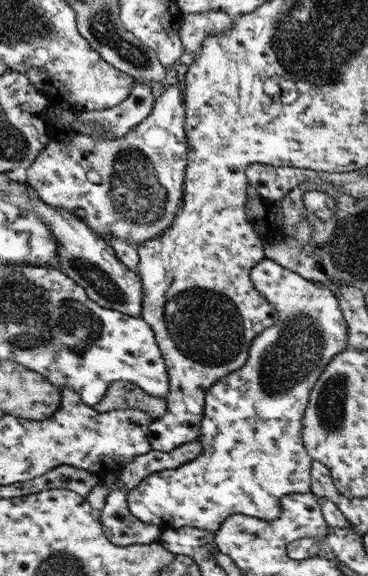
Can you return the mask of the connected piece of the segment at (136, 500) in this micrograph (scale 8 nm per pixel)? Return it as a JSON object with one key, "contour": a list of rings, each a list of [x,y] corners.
{"contour":[[[261,260],[253,269],[250,270],[250,278],[253,280],[254,287],[262,294],[276,308],[276,321],[273,326],[262,330],[257,337],[254,338],[253,344],[249,350],[249,360],[239,370],[230,372],[226,377],[220,378],[219,382],[210,386],[206,392],[206,406],[205,416],[202,420],[202,435],[199,436],[198,441],[202,442],[202,453],[194,460],[186,462],[185,465],[171,470],[162,470],[150,474],[149,477],[134,486],[128,492],[128,502],[131,514],[134,514],[141,522],[145,524],[153,524],[164,529],[181,529],[185,526],[192,526],[193,528],[205,529],[208,531],[219,530],[222,522],[230,517],[232,514],[246,514],[247,516],[260,518],[263,520],[277,520],[282,513],[281,500],[286,494],[291,493],[311,493],[311,465],[314,459],[309,456],[306,450],[305,443],[302,441],[303,418],[307,405],[310,400],[310,390],[314,388],[314,384],[321,377],[323,369],[326,368],[327,363],[342,350],[348,348],[347,340],[347,322],[345,315],[342,314],[342,307],[338,303],[335,294],[329,288],[321,288],[315,286],[313,282],[303,280],[299,273],[291,272],[291,269],[285,268],[271,268],[271,262]]]}

